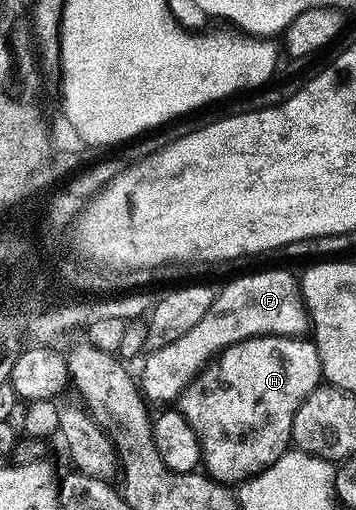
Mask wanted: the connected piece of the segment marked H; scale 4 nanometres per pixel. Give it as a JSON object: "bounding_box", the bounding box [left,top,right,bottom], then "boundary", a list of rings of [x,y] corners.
{"bounding_box":[176,336,322,486],"boundary":[[[253,336],[251,340],[241,340],[239,344],[234,344],[231,348],[225,348],[224,351],[219,352],[216,359],[207,364],[195,376],[193,382],[190,383],[189,389],[178,397],[176,408],[177,411],[184,414],[184,418],[188,418],[188,424],[192,426],[192,430],[196,430],[196,436],[202,447],[202,464],[205,471],[213,479],[227,486],[232,486],[248,476],[253,476],[255,472],[262,472],[263,469],[275,464],[288,451],[292,444],[292,422],[296,410],[305,402],[308,394],[315,392],[322,383],[322,367],[320,366],[320,358],[313,339],[299,338],[297,336]]]}

